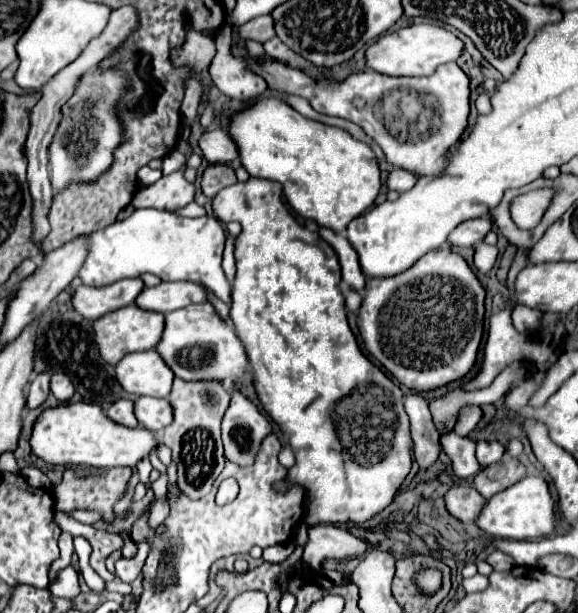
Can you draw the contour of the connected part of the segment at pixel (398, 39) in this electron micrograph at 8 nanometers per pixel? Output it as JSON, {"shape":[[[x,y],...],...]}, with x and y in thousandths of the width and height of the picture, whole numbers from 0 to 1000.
{"shape":[[[737,34],[659,57],[645,73],[635,77],[631,106],[642,116],[676,122],[676,126],[746,122],[749,113],[756,113],[760,106],[787,100],[798,90],[798,83],[801,83],[801,70],[791,57],[770,51],[765,41],[756,41],[756,34]]]}

